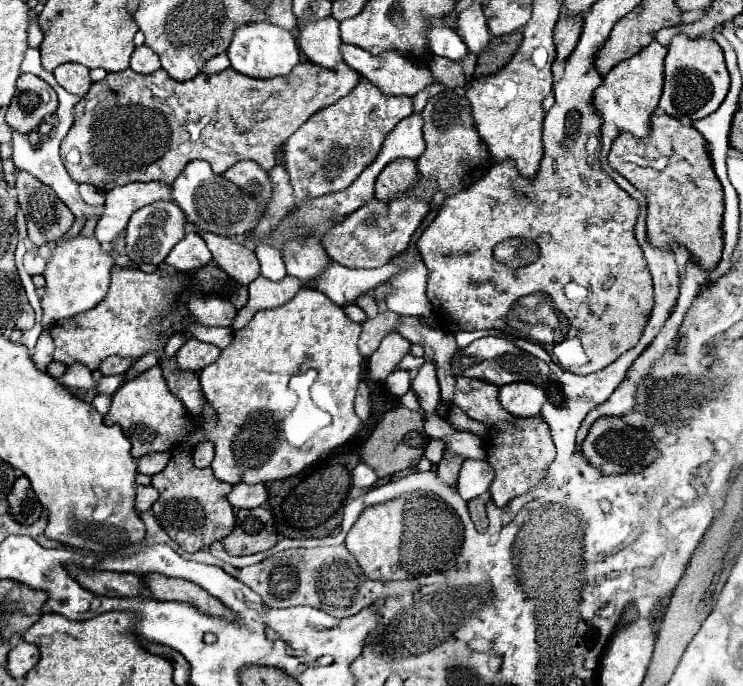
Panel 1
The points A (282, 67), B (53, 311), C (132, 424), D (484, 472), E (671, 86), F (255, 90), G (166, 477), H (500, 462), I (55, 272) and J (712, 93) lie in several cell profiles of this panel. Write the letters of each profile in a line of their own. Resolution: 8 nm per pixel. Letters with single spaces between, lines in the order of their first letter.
A
B I
C
D
E J
F
G
H

